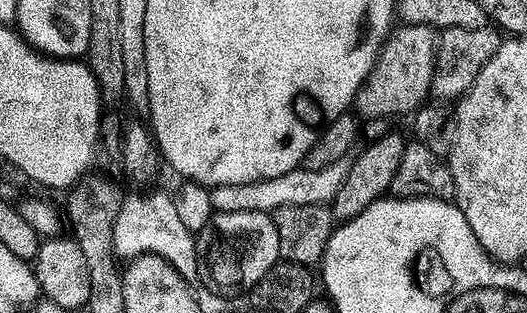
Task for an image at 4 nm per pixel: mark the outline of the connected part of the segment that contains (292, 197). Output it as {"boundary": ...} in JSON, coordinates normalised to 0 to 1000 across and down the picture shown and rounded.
{"boundary":[[[655,524],[603,543],[565,537],[552,550],[537,550],[537,562],[522,562],[514,575],[491,575],[476,588],[416,588],[398,604],[397,623],[406,674],[416,684],[499,677],[516,687],[518,674],[539,658],[565,658],[567,652],[615,658],[630,649],[636,613],[643,613],[643,588],[651,588],[660,546],[662,534]]]}

